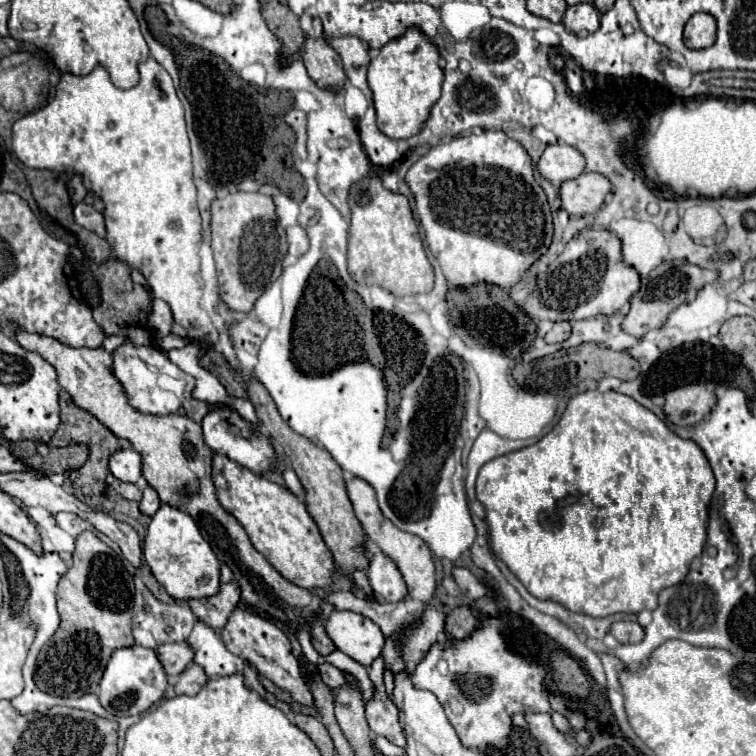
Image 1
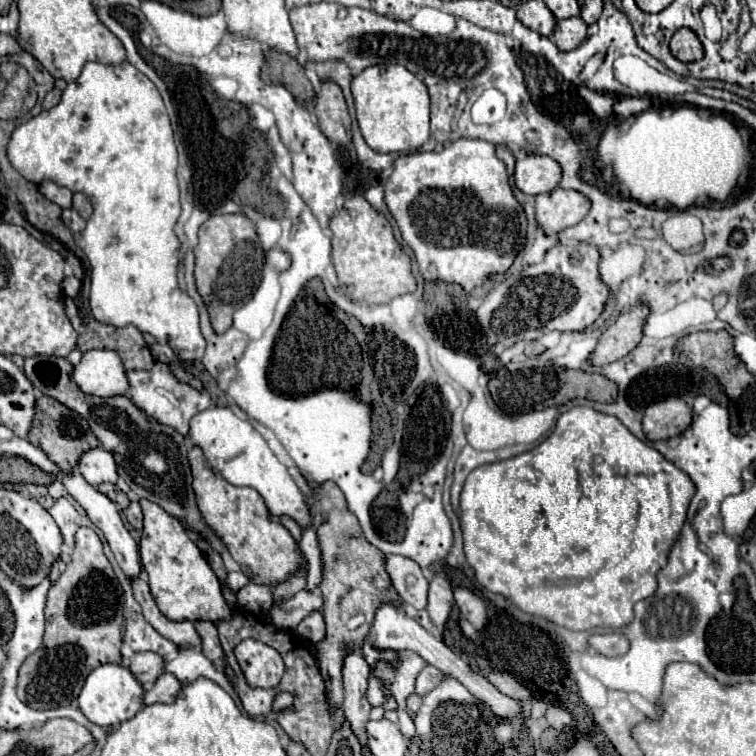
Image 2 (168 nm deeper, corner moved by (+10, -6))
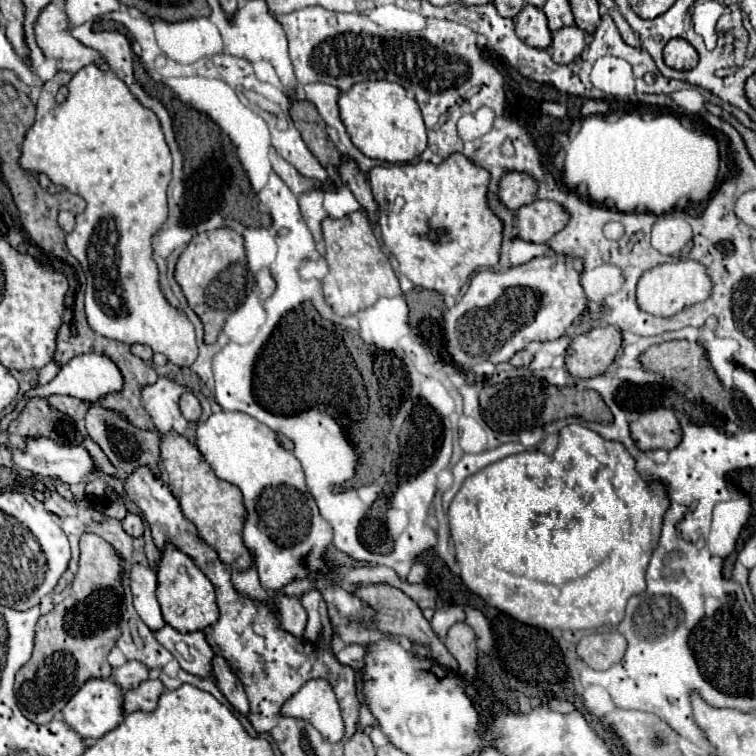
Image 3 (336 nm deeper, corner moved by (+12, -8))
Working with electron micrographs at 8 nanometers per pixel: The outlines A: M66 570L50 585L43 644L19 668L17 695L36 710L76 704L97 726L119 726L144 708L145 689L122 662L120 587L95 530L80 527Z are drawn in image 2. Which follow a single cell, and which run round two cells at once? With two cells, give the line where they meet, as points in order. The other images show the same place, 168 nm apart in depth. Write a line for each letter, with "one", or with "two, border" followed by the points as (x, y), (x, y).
A: two, border (119, 664), (107, 662), (98, 665), (85, 678), (83, 686), (77, 695), (76, 703)

